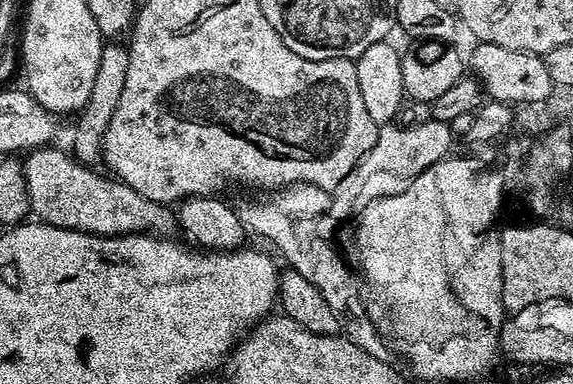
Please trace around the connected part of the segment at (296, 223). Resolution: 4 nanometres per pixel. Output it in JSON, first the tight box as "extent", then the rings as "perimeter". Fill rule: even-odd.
{"extent":[237,185,391,360],"perimeter":[[[290,185],[282,188],[274,197],[266,201],[253,201],[250,205],[240,206],[237,209],[239,219],[245,225],[250,234],[258,233],[266,237],[283,256],[286,257],[288,268],[299,271],[307,283],[315,286],[315,291],[323,295],[327,307],[331,307],[335,319],[339,319],[339,330],[344,337],[355,347],[363,347],[367,355],[375,355],[375,359],[386,360],[390,356],[391,349],[386,341],[377,334],[377,329],[371,323],[371,319],[365,310],[362,290],[356,276],[345,270],[345,261],[333,249],[321,249],[317,241],[309,234],[305,221],[296,217],[293,213],[322,213],[328,214],[330,206],[330,194],[324,189],[314,185]],[[357,280],[357,281],[356,281]]]}

